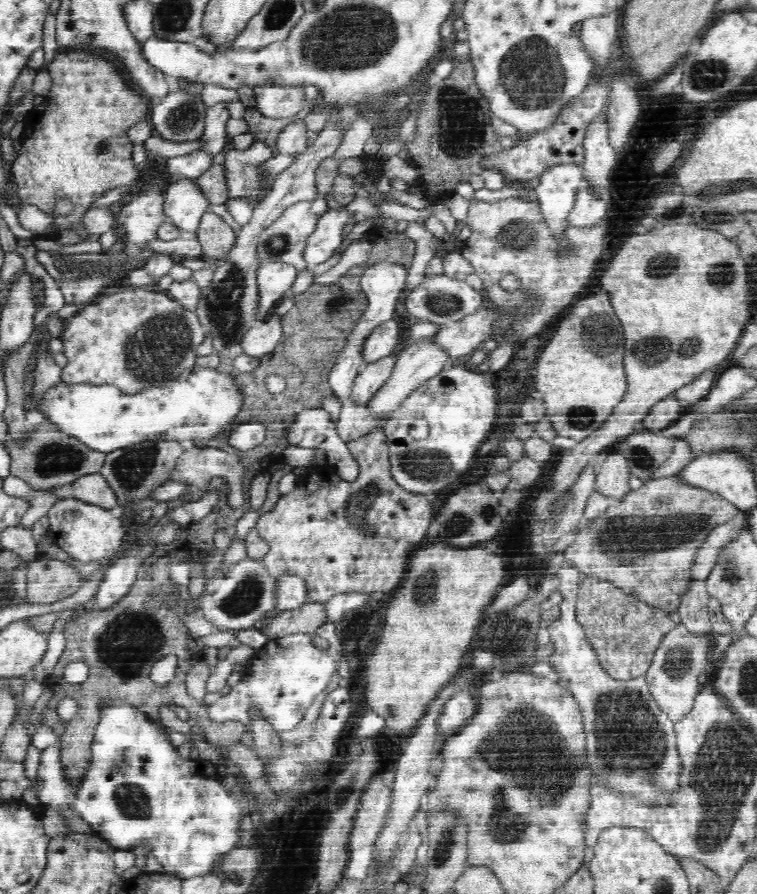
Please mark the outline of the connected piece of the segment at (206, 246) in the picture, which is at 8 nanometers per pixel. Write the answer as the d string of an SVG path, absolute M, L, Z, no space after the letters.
M211 210L203 214L196 231L197 239L203 248L203 258L210 261L223 260L232 250L237 237L222 217Z

